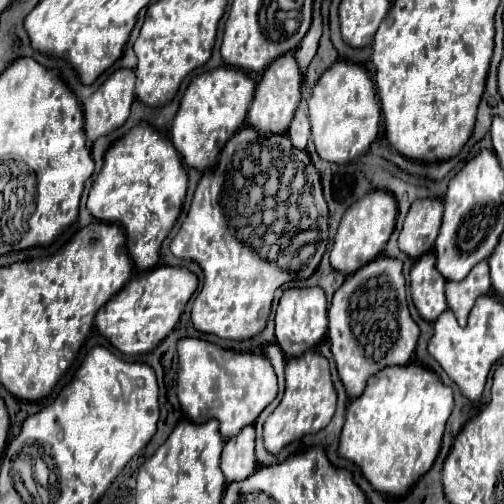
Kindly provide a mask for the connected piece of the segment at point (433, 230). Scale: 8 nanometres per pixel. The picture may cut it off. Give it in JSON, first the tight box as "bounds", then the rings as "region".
{"bounds":[400,198,444,260],"region":[[[424,198],[412,204],[400,232],[400,250],[406,256],[418,260],[422,254],[434,248],[434,240],[442,222],[442,212],[444,206],[436,198]]]}

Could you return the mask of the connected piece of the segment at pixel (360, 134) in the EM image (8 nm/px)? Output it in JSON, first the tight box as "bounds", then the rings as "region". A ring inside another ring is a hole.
{"bounds":[308,60,380,164],"region":[[[340,60],[334,66],[330,66],[312,88],[308,104],[312,140],[318,156],[322,156],[322,160],[326,162],[334,164],[350,162],[364,154],[378,136],[380,104],[368,72],[360,64]]]}

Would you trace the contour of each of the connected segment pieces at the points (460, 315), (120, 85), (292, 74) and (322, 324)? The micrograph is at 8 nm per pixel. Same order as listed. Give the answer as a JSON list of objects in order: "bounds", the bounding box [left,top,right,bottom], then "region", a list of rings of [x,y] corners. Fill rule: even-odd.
[{"bounds":[446,260,492,326],"region":[[[486,260],[476,264],[470,270],[470,274],[466,276],[466,280],[446,282],[448,308],[454,312],[460,326],[466,326],[468,314],[470,314],[474,302],[480,296],[488,296],[488,294],[492,294],[492,284],[490,284],[490,270],[488,270]]]},{"bounds":[84,70,134,142],"region":[[[116,70],[86,102],[84,102],[84,132],[88,142],[120,128],[134,102],[134,72]]]},{"bounds":[248,52,302,134],"region":[[[292,52],[274,60],[274,64],[270,64],[270,68],[264,70],[260,88],[256,88],[256,94],[248,112],[248,124],[254,126],[254,130],[260,134],[284,134],[300,102],[300,82],[302,82],[302,74]]]},{"bounds":[276,288,328,356],"region":[[[322,288],[286,290],[276,310],[276,344],[286,356],[302,356],[306,350],[320,346],[328,330],[328,304]]]}]

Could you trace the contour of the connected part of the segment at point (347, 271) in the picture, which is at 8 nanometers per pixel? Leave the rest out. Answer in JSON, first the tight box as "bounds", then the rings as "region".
{"bounds":[330,190,396,276],"region":[[[374,190],[366,194],[362,200],[358,200],[358,204],[352,204],[342,216],[338,232],[334,236],[334,248],[330,252],[332,268],[342,272],[344,276],[350,276],[358,268],[378,258],[384,252],[384,246],[394,230],[394,222],[396,222],[396,200],[392,194],[384,190]]]}

